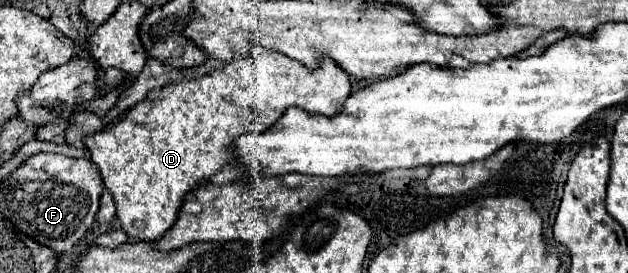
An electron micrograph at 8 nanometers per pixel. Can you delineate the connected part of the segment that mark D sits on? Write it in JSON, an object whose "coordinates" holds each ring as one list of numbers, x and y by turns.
{"coordinates":[[256,45,250,55,232,59,222,69,206,73,198,79,184,79,170,83,166,87,154,89,142,103,136,103,124,119,114,127,84,135,84,145,90,151,90,159,100,169,106,189,112,193,116,203,116,217,122,223,122,229,128,237,138,237,142,241,160,239,176,221,180,201,184,195,200,181,208,179,212,173,232,163,232,153,228,149,246,131,268,131,282,111,296,105,310,113,334,115,344,99,350,95,348,73,342,71,330,57,320,57,316,69,296,65,294,59,286,57,280,51,268,51,262,45]]}

